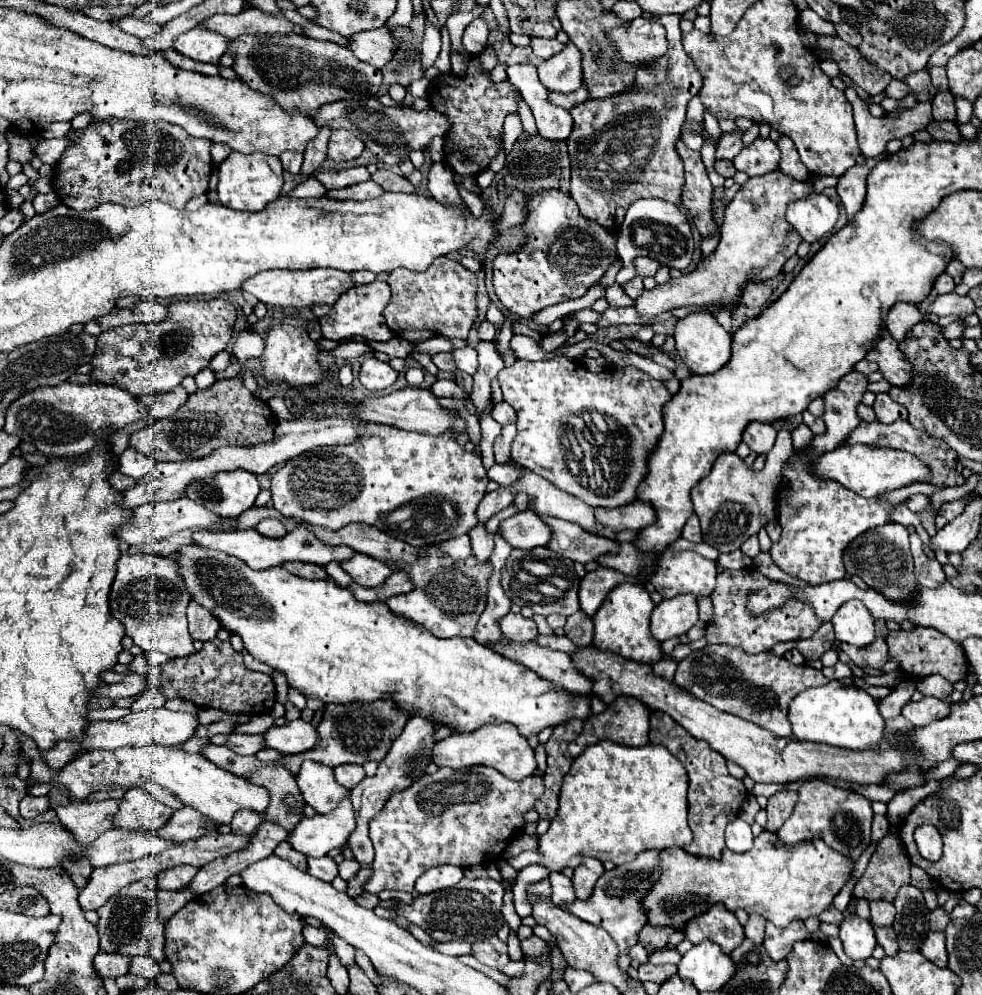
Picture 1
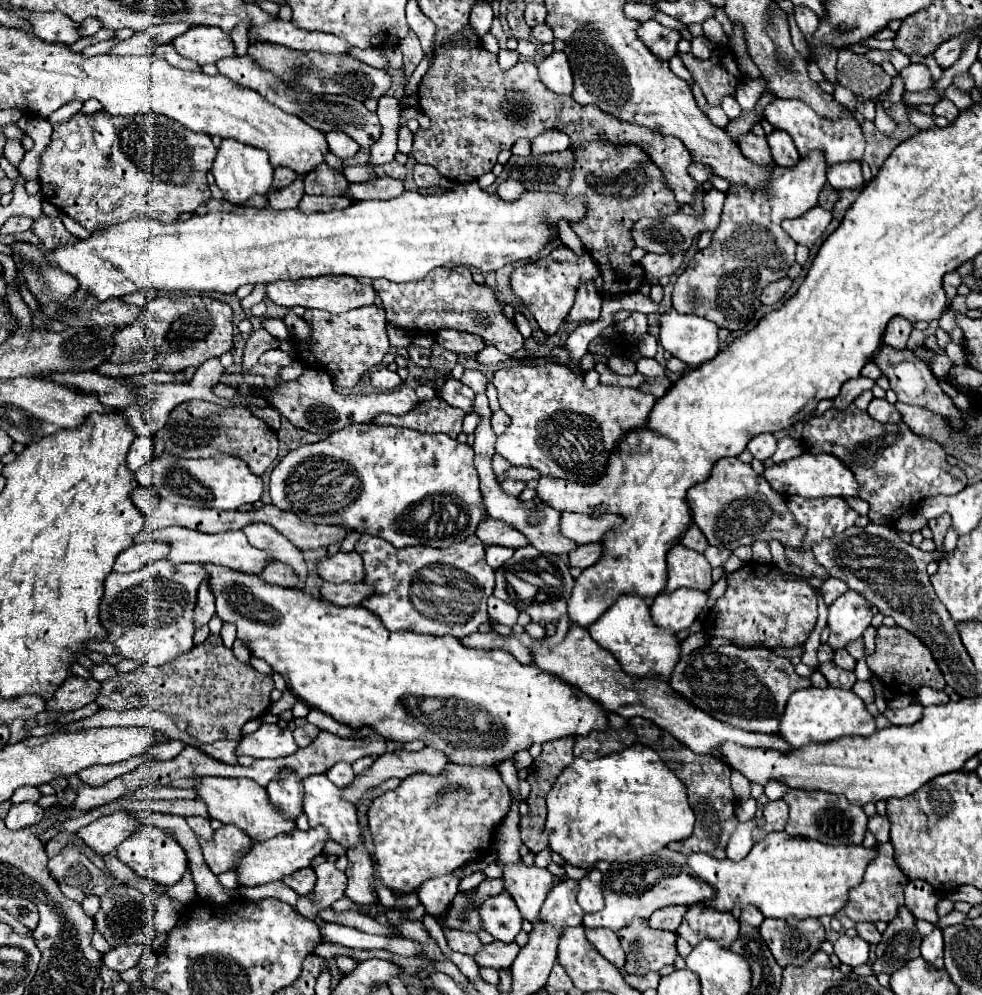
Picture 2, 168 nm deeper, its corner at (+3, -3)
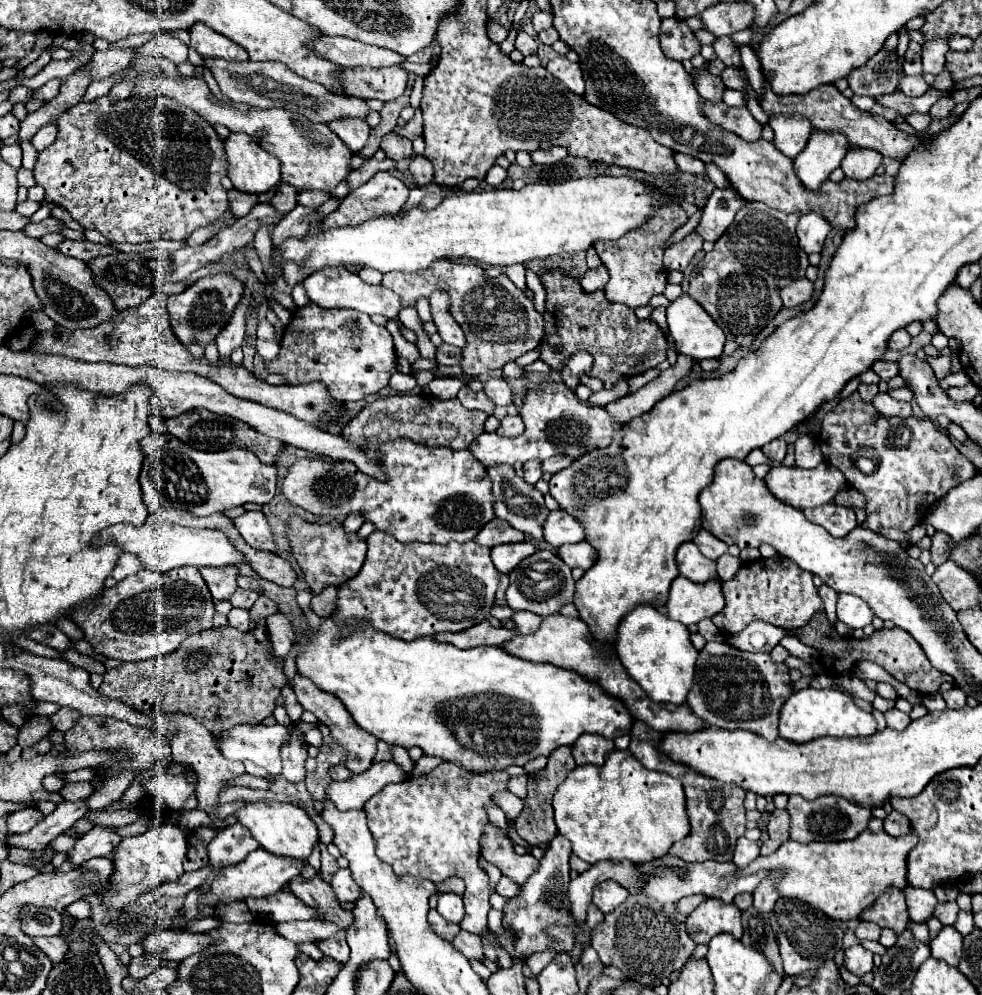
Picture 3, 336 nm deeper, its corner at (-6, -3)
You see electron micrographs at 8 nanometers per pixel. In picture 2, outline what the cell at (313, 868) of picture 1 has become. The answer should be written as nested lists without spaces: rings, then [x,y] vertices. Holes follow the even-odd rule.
[[[323,862],[315,868],[317,884],[309,896],[300,896],[296,903],[296,910],[305,918],[313,920],[319,927],[326,922],[317,916],[320,910],[331,906],[333,900],[343,898],[343,890],[347,886],[345,872],[337,870],[333,862]]]

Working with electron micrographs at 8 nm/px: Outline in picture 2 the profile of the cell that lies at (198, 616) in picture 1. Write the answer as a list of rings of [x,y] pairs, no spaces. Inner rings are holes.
[[[207,580],[201,582],[199,594],[197,594],[197,608],[195,608],[195,626],[209,624],[209,620],[215,614],[215,596],[211,596],[211,590],[207,588]]]

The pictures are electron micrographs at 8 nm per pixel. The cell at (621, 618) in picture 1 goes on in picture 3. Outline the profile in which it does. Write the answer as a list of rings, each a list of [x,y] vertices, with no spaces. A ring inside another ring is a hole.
[[[638,604],[624,616],[616,630],[614,650],[628,670],[628,674],[640,684],[640,688],[654,702],[682,704],[694,680],[694,666],[698,650],[690,642],[690,632],[684,624],[668,620],[650,604]]]

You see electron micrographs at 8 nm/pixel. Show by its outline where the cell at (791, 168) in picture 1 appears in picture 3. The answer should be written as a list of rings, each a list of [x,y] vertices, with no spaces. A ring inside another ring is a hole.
[[[774,116],[768,124],[774,130],[774,146],[788,158],[796,158],[808,144],[812,124],[808,124],[802,116]]]

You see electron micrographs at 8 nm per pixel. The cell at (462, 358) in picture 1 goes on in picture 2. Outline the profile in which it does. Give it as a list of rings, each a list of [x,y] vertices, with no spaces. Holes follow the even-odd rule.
[[[465,370],[461,382],[475,392],[485,392],[485,388],[487,388],[487,378],[479,370]]]

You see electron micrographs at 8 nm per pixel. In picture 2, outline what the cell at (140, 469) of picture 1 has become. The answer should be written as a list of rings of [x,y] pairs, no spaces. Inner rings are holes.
[[[137,436],[131,444],[131,450],[127,454],[127,466],[131,472],[137,472],[145,462],[149,462],[154,455],[154,443],[152,438]]]

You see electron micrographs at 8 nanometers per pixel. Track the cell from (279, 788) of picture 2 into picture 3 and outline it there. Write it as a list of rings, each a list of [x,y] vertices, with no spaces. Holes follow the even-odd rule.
[[[292,728],[292,740],[284,744],[282,748],[282,776],[292,784],[304,782],[306,780],[306,768],[304,768],[306,758],[308,758],[308,752],[304,746],[304,738],[300,732]]]

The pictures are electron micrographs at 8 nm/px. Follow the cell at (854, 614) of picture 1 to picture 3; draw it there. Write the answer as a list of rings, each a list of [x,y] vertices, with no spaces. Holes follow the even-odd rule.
[[[838,594],[838,620],[848,624],[850,628],[864,628],[872,622],[874,612],[872,608],[858,596],[852,594]]]

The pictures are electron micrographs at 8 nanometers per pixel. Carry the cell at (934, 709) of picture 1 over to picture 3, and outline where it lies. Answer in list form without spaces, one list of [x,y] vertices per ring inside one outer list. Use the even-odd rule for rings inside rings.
[[[892,708],[892,710],[884,712],[884,718],[886,718],[888,726],[890,726],[890,728],[894,728],[894,730],[904,730],[904,728],[908,728],[908,724],[912,722],[908,714],[904,714],[904,712],[896,710],[896,708]]]

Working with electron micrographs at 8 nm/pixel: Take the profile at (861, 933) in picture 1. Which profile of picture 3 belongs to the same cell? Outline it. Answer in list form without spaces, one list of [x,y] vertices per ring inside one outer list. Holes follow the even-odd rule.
[[[860,944],[844,950],[844,954],[846,954],[846,956],[844,956],[844,966],[846,966],[852,974],[862,976],[862,974],[866,974],[866,972],[872,970],[872,952],[866,950],[866,948],[862,948]]]

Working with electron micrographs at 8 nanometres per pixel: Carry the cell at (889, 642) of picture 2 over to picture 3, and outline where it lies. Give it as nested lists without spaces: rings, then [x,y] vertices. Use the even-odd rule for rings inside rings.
[[[820,612],[816,614],[810,624],[806,624],[802,630],[798,630],[798,638],[808,644],[814,646],[822,652],[822,666],[826,668],[826,674],[836,676],[838,672],[846,672],[852,668],[854,662],[858,660],[872,660],[876,664],[880,664],[888,674],[892,674],[898,682],[906,684],[908,688],[920,692],[920,694],[936,694],[940,690],[940,684],[946,682],[946,674],[938,672],[936,668],[930,666],[922,646],[906,632],[900,628],[892,628],[892,630],[876,630],[872,636],[866,636],[862,640],[856,638],[842,638],[826,620],[826,614]]]

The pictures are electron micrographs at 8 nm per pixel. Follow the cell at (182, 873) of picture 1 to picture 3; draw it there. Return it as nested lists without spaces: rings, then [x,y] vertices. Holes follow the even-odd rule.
[[[160,826],[146,834],[124,838],[114,850],[114,876],[110,884],[104,888],[102,896],[108,906],[124,906],[134,902],[144,892],[154,890],[164,882],[174,882],[184,874],[182,862],[186,858],[188,844],[184,834],[176,826]]]

